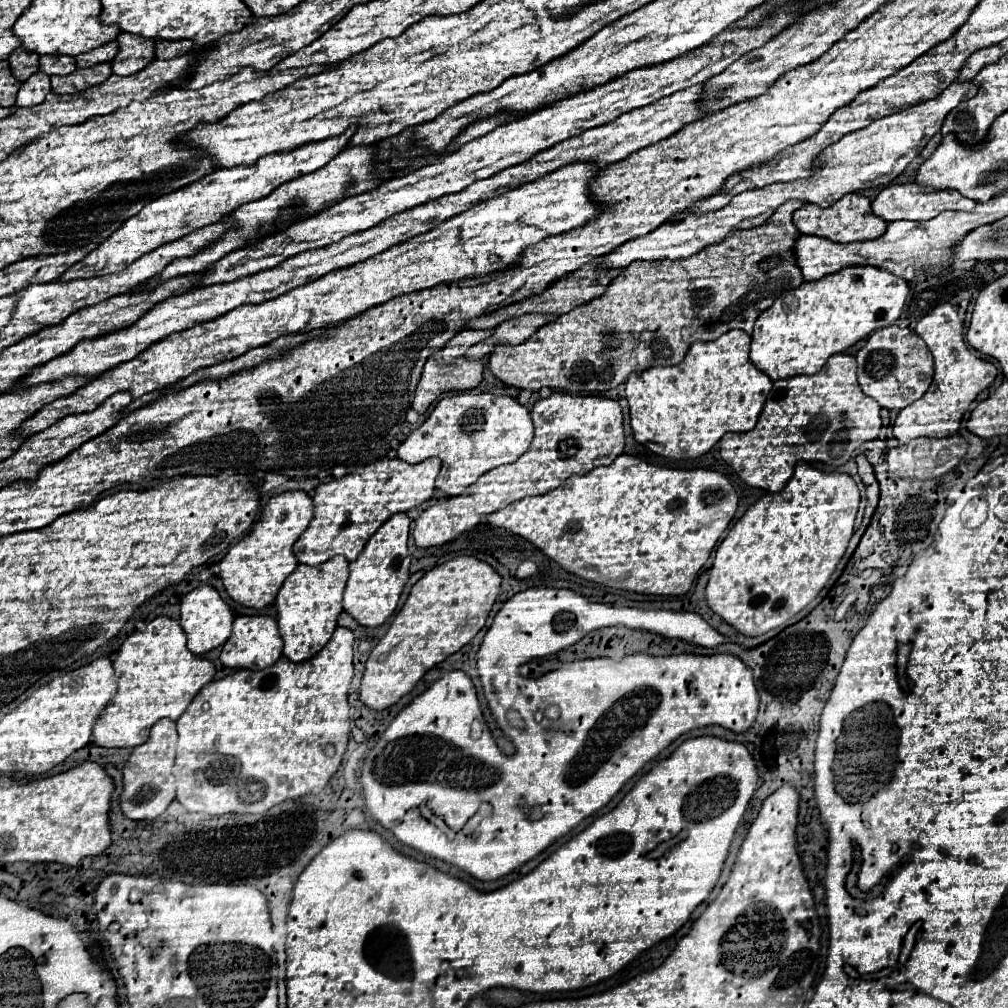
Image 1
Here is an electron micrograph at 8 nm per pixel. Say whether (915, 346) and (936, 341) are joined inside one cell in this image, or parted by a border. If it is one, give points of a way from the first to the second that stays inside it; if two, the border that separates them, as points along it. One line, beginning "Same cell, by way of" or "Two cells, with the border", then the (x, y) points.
Two cells, with the border (900, 412), (905, 407), (911, 405), (911, 403), (917, 401), (917, 399), (923, 397), (933, 382), (933, 356), (925, 341), (917, 335), (915, 330)

